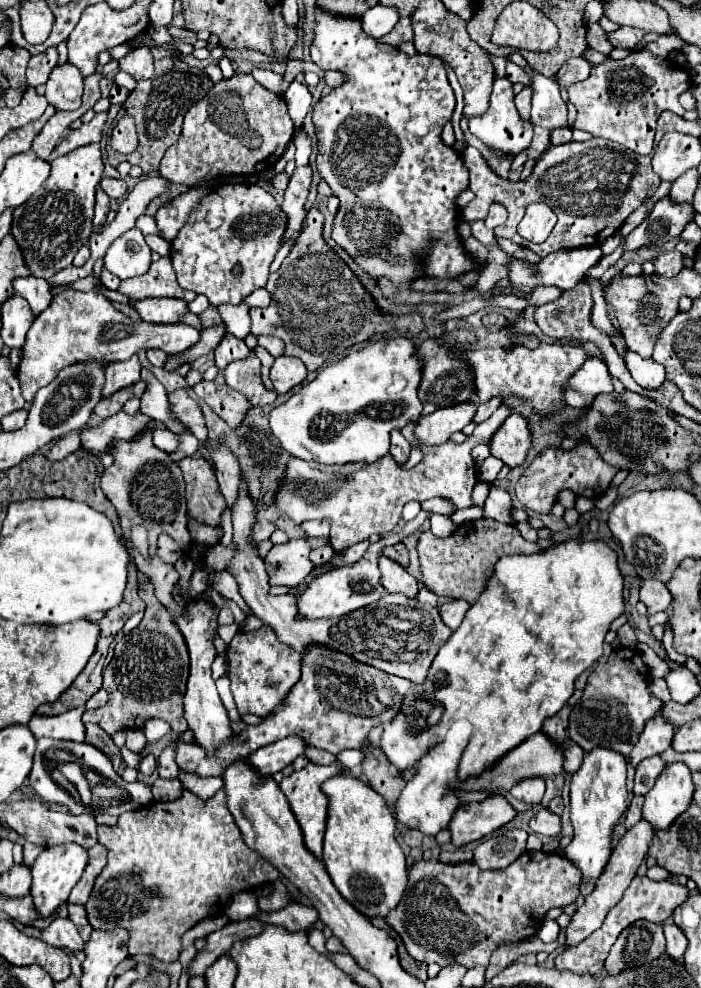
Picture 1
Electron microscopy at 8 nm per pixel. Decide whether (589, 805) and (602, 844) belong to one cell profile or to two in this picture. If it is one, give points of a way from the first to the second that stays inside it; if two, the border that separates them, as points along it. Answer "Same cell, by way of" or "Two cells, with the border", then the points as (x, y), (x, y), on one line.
Same cell, by way of (601, 843)

